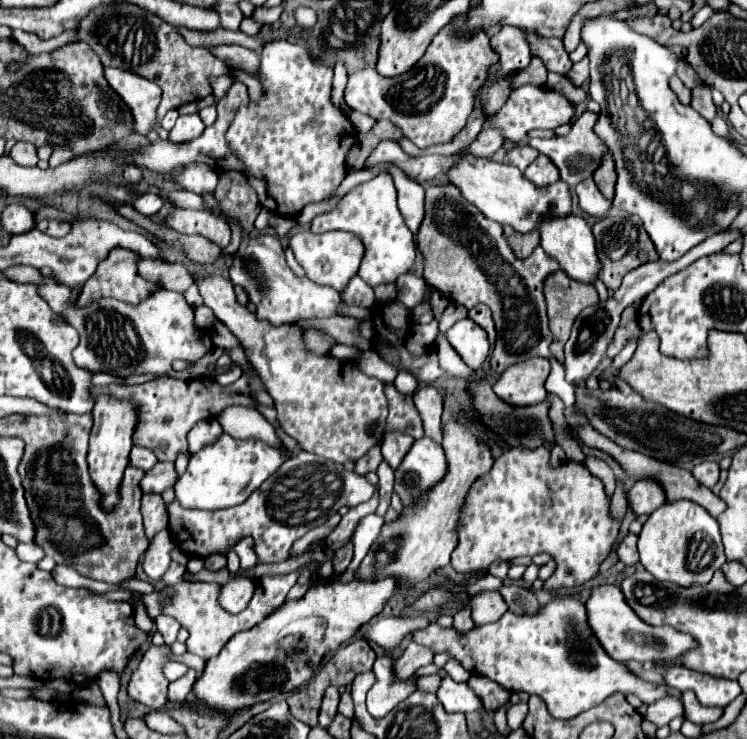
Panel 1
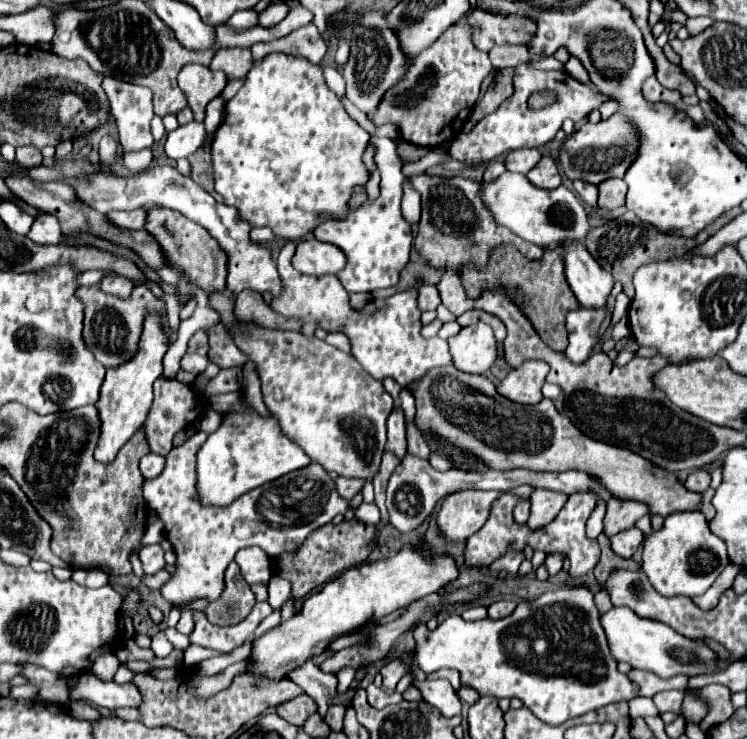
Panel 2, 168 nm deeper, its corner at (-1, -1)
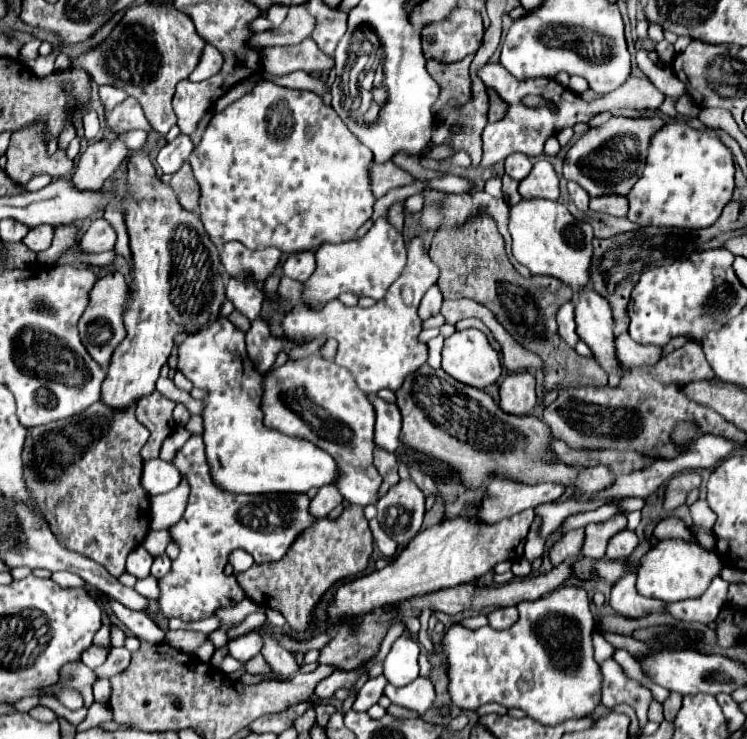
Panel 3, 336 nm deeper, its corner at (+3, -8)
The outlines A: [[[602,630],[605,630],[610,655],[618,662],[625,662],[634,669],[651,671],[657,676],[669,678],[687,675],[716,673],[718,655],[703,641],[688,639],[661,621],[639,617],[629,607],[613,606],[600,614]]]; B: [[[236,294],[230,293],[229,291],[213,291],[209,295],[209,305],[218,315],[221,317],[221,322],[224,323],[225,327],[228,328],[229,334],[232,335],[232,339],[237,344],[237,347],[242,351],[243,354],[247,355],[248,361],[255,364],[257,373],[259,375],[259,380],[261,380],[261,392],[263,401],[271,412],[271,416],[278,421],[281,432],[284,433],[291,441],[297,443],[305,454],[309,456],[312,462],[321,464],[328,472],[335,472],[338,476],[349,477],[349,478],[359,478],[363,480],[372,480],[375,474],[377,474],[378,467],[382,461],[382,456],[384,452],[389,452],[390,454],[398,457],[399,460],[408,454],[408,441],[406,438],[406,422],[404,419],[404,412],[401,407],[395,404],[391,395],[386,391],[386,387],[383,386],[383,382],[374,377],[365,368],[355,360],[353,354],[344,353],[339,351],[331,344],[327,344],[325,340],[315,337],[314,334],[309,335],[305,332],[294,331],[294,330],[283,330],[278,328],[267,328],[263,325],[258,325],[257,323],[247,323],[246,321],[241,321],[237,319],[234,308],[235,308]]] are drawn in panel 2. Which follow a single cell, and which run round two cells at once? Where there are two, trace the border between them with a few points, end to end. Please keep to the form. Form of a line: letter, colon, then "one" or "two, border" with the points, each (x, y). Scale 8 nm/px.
A: one
B: two, border (396, 404), (388, 414), (385, 422), (385, 451)

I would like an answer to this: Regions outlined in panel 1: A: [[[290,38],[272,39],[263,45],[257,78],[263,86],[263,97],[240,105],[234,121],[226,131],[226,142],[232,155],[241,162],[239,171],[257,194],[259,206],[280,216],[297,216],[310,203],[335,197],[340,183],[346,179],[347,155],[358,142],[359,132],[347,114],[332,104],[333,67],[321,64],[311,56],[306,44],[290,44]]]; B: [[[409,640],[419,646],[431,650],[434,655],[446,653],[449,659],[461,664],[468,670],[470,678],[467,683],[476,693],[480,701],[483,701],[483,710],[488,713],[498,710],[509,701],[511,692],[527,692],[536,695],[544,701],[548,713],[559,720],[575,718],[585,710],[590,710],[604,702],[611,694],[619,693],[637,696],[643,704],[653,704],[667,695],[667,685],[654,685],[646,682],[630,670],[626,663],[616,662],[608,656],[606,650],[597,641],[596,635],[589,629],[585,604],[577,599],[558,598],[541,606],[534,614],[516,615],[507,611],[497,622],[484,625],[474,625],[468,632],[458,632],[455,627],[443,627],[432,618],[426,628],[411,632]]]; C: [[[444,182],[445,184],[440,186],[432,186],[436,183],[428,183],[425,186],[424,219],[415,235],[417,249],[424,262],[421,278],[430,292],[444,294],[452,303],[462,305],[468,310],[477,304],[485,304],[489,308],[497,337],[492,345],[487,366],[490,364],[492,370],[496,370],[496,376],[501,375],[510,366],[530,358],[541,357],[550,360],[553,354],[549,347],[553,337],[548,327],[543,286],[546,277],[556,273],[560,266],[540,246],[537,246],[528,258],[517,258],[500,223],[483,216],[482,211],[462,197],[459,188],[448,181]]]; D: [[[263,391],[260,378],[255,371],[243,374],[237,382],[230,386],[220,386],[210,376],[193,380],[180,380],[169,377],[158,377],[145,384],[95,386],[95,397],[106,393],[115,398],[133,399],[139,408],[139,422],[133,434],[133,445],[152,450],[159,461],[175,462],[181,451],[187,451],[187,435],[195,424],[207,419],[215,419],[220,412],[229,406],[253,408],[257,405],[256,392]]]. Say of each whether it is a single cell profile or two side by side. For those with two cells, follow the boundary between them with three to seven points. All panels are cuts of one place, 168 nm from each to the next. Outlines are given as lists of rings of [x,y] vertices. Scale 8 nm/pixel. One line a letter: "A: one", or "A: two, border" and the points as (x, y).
A: one
B: two, border (471, 675), (484, 675), (509, 693)
C: one
D: one

